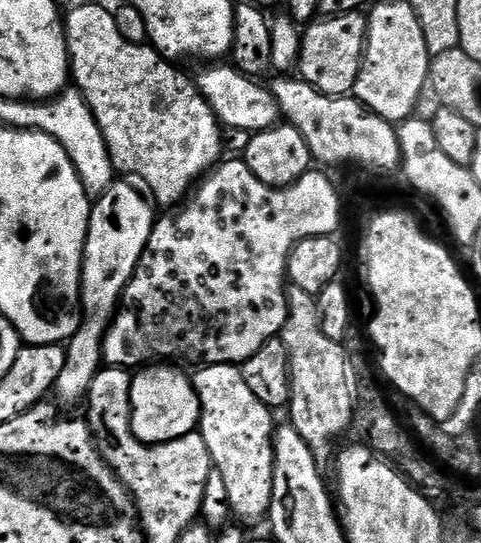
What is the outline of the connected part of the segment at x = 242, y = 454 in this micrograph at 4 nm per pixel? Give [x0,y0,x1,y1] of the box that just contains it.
[193,365,277,521]

